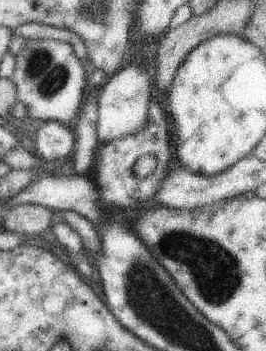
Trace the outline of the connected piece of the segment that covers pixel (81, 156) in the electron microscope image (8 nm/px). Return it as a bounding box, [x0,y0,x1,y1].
[71,82,106,174]

